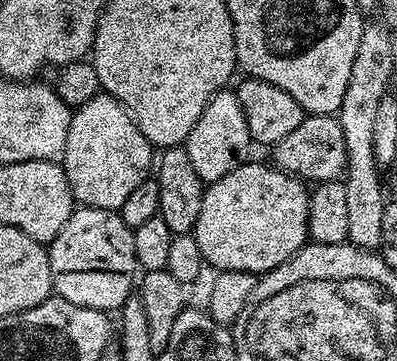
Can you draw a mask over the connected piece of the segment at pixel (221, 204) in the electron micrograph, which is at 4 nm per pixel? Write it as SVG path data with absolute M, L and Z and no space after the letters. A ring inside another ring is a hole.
M252 163L240 164L234 170L230 170L230 174L211 181L204 189L202 214L198 214L194 235L204 255L205 265L212 267L213 264L213 269L221 272L226 270L242 270L253 274L269 272L277 268L279 264L285 264L310 240L308 235L309 185L271 163ZM262 198L280 198L280 200L278 202L262 202Z

